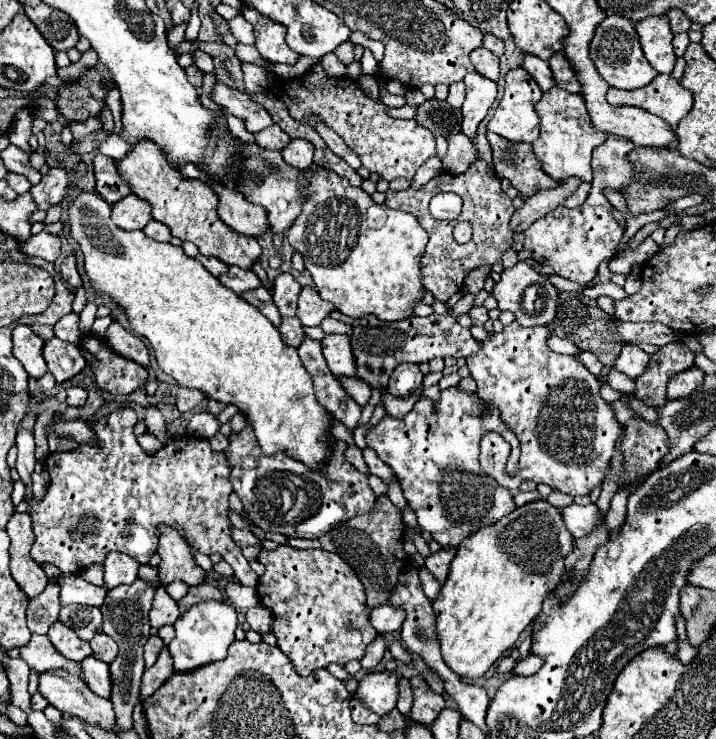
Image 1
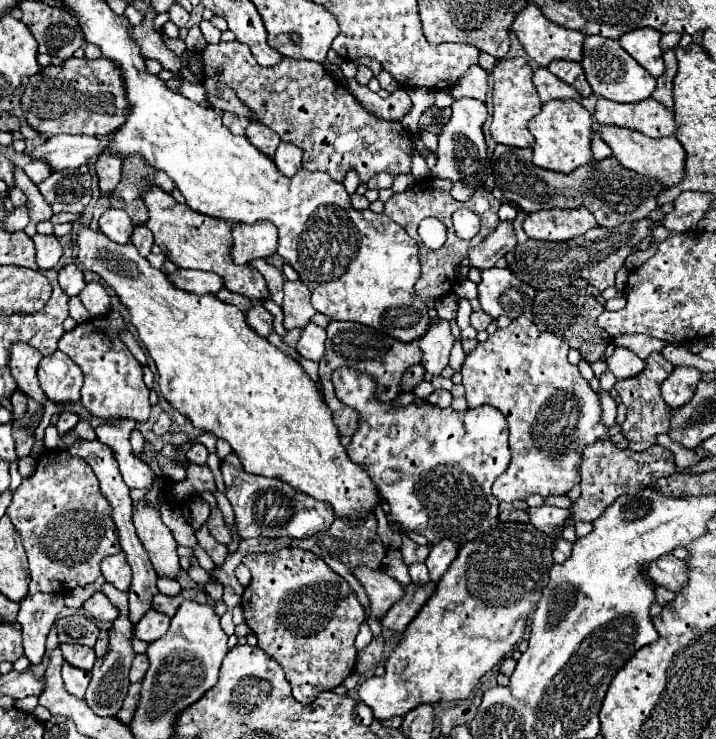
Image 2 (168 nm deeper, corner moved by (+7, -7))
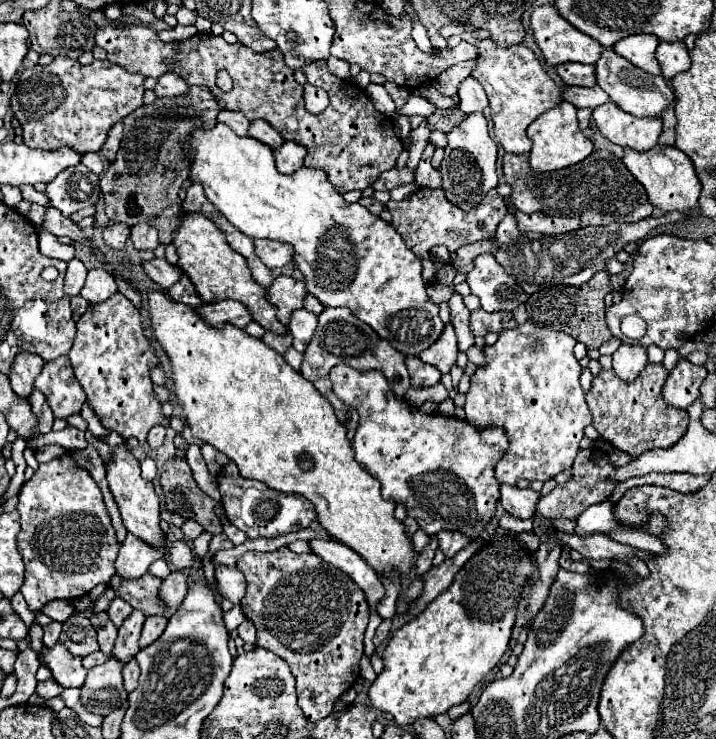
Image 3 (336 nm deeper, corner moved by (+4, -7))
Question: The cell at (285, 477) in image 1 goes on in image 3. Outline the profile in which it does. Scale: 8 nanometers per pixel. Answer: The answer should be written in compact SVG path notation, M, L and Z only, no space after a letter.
M233 461L227 463L219 471L217 483L219 483L219 491L223 495L223 507L225 507L227 519L237 529L245 531L249 539L279 537L279 535L285 535L285 533L305 529L313 521L317 521L315 507L313 507L313 503L309 503L309 499L305 499L303 495L285 495L281 491L269 489L265 483L245 479L245 477L241 477L241 473L239 473L239 469Z

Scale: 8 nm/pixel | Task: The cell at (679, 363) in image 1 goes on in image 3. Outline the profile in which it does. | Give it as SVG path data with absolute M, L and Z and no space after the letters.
M649 363L631 383L621 381L613 371L601 371L593 377L591 391L585 397L599 435L617 449L629 453L633 459L649 449L665 449L675 445L687 431L689 415L687 411L665 403L661 389L667 375L669 371L661 363Z

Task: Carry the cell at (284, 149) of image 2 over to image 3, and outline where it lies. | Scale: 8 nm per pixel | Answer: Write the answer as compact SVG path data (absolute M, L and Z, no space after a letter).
M285 141L283 147L273 151L275 165L281 173L293 173L303 167L303 159L307 155L307 149L303 145L297 145L293 141Z

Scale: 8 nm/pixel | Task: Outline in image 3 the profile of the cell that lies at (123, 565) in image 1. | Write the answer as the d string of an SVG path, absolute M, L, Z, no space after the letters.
M127 533L125 541L121 543L119 557L115 561L117 575L123 579L139 579L147 573L149 565L163 557L163 549L155 549L141 539L137 539L133 533Z

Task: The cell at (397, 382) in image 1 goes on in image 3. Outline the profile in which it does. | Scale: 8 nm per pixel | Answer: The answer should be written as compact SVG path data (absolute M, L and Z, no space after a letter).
M407 357L407 369L409 369L409 375L411 375L411 385L415 389L435 385L441 379L441 373L437 371L437 367L427 365L417 357Z

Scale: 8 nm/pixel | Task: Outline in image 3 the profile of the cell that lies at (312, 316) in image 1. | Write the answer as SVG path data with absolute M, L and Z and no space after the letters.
M279 277L269 289L267 297L273 305L277 305L277 319L287 327L289 315L297 309L303 309L307 289L303 281L295 281L293 277Z

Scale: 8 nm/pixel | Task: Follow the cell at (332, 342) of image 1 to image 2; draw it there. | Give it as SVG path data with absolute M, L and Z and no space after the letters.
M308 323L302 329L302 335L296 343L296 351L312 361L322 359L322 351L324 351L324 341L326 341L326 331L314 323Z

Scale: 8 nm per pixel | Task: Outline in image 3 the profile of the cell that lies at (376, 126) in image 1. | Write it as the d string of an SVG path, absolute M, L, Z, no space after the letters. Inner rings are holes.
M127 25L123 29L101 27L95 33L95 43L107 51L107 59L115 65L125 67L133 73L143 73L147 77L160 77L175 71L189 85L207 85L219 99L223 109L241 111L249 121L263 119L273 129L281 133L285 141L295 141L307 147L305 167L323 169L329 181L339 193L351 189L363 191L369 187L383 171L397 165L397 157L403 151L403 141L395 133L393 119L379 113L363 89L353 87L349 81L339 79L329 73L327 61L309 63L303 67L307 83L321 87L329 93L329 107L313 115L303 103L303 85L295 81L295 71L283 63L279 49L269 53L255 53L243 43L229 45L223 37L213 33L197 33L187 41L163 43L157 33L147 25ZM227 69L233 79L231 91L221 91L217 87L217 71Z

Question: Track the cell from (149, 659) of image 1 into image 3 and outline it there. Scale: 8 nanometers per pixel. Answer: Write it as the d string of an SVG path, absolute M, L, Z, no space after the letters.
M133 657L133 661L125 663L125 667L123 667L123 679L125 679L125 689L131 693L137 687L137 679L139 679L139 667L137 667L135 657Z

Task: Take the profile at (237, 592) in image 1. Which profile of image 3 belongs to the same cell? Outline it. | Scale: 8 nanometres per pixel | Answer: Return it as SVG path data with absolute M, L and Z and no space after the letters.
M233 605L231 611L225 611L225 613L223 613L223 619L225 619L225 627L227 627L227 631L235 631L237 625L245 619L245 615L243 615L243 611L241 611L239 605Z

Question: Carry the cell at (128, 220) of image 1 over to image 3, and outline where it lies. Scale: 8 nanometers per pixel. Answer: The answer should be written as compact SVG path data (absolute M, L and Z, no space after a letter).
M109 223L103 229L103 239L113 249L123 249L131 235L131 227L127 223Z

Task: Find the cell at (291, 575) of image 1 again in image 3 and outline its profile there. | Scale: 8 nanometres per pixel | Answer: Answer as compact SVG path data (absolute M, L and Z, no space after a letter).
M289 547L265 553L249 551L237 559L237 567L247 579L247 591L241 599L241 609L245 617L251 619L257 627L257 647L269 649L287 661L297 681L299 707L305 717L309 721L325 719L333 711L333 705L341 697L341 693L351 689L359 677L363 633L369 621L369 607L363 591L343 571L325 567L317 555L299 555L293 553Z

